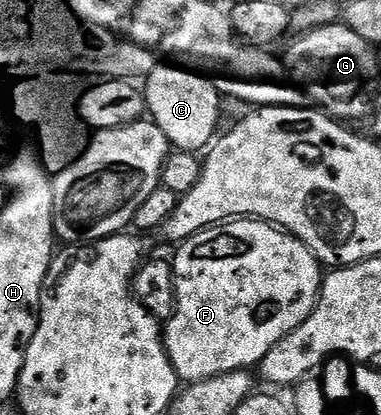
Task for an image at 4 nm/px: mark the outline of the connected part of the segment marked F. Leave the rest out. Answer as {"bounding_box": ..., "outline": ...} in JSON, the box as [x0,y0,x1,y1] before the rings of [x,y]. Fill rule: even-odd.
{"bounding_box":[163,217,323,384],"outline":[[[238,217],[232,221],[219,223],[216,227],[206,227],[204,231],[195,233],[191,238],[186,239],[176,248],[176,251],[177,256],[172,256],[171,262],[177,290],[177,312],[171,317],[169,323],[164,324],[163,338],[165,351],[169,355],[178,380],[184,381],[186,384],[219,377],[223,373],[256,368],[261,359],[267,357],[267,353],[271,353],[271,349],[275,345],[279,345],[279,341],[283,341],[296,327],[303,325],[303,321],[307,321],[307,317],[315,309],[317,298],[321,296],[323,267],[310,247],[303,241],[299,241],[294,235],[289,234],[288,231],[272,223],[262,223],[256,217]]]}

